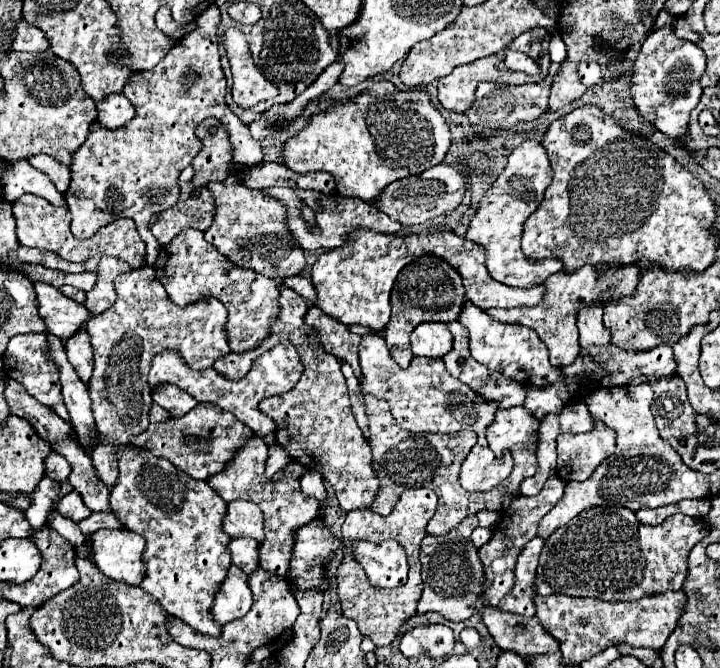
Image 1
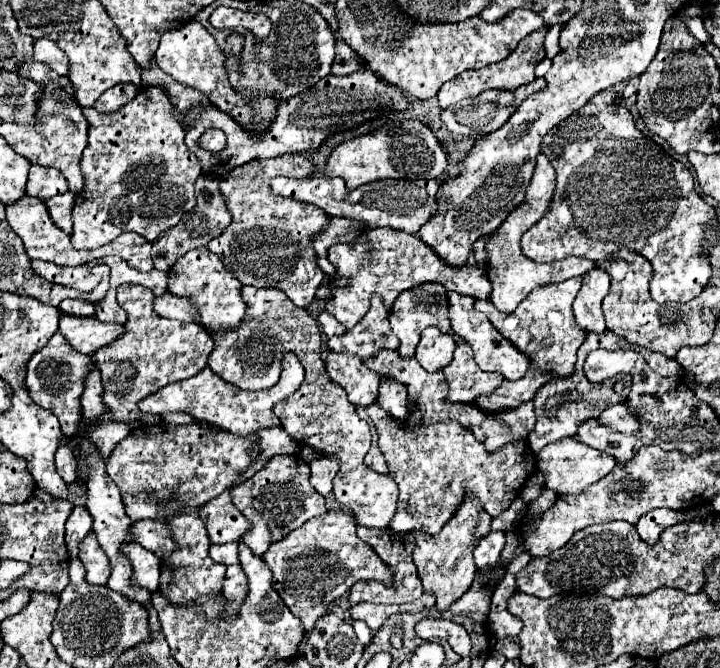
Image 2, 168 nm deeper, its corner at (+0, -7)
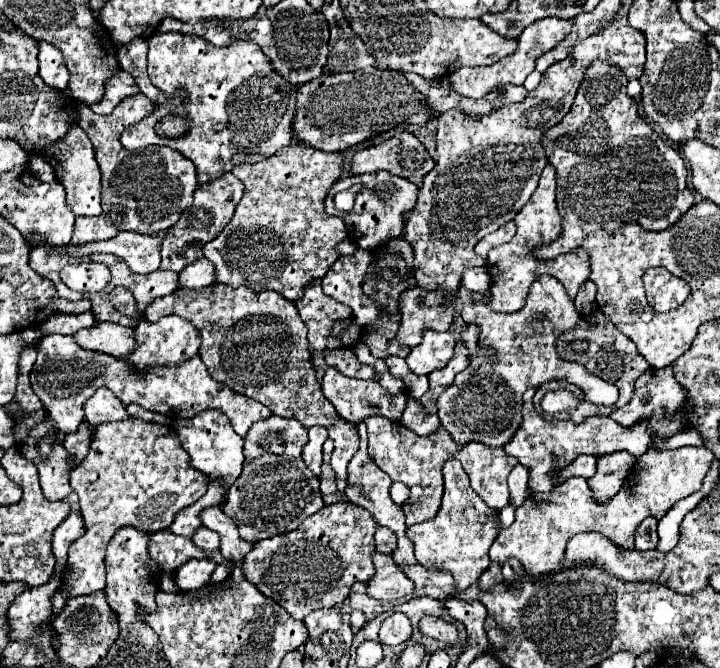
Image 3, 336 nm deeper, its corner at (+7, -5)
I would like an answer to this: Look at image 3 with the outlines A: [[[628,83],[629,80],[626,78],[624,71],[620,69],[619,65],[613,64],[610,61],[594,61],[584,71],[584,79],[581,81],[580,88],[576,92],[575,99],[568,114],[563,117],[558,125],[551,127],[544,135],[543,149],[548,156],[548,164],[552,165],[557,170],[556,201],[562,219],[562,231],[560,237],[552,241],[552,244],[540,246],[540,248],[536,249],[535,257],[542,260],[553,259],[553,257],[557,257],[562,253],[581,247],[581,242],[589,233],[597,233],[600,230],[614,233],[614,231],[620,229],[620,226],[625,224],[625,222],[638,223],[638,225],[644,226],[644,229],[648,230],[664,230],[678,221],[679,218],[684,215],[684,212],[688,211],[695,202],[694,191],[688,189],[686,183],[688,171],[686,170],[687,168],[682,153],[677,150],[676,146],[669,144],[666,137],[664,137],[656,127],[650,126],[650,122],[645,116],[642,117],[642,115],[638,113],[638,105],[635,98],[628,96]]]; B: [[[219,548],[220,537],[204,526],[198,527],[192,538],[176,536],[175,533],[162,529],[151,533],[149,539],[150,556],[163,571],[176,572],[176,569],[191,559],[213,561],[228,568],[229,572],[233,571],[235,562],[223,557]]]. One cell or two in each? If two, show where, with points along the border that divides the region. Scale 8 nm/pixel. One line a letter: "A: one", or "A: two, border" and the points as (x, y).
A: one
B: two, border (191, 538), (191, 541), (199, 548), (208, 550), (218, 549)

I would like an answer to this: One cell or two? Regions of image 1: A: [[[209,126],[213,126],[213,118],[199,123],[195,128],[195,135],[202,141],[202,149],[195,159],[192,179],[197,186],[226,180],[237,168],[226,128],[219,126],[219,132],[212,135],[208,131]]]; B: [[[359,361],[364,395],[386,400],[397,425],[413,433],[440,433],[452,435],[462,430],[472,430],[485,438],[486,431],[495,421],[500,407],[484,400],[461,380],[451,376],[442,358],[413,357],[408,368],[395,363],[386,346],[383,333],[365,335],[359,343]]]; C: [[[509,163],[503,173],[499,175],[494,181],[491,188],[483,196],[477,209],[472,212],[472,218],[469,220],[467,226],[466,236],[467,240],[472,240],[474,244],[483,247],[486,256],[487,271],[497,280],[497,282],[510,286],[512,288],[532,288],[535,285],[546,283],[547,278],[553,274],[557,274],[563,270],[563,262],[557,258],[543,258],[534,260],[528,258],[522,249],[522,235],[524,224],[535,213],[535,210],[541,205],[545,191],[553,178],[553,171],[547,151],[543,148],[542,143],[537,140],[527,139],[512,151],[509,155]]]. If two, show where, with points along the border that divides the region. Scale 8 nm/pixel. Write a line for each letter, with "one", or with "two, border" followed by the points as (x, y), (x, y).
A: one
B: one
C: one

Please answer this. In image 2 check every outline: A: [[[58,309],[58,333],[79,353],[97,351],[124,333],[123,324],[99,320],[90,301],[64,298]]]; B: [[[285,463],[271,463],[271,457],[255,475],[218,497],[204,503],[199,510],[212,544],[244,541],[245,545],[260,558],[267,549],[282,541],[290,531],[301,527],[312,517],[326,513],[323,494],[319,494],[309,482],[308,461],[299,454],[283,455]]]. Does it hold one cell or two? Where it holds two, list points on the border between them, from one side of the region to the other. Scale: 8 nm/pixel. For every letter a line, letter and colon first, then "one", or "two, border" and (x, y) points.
A: two, border (59, 310), (79, 316), (95, 316)
B: two, border (228, 490), (227, 493), (234, 506), (251, 521), (251, 528), (242, 540)

